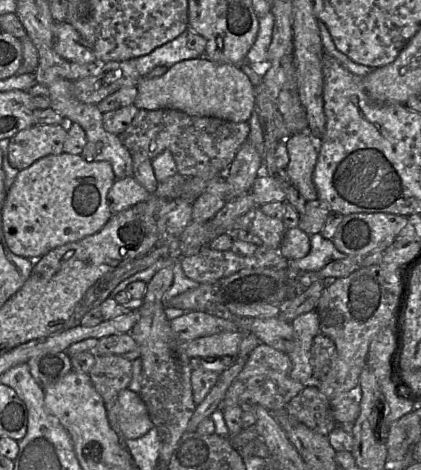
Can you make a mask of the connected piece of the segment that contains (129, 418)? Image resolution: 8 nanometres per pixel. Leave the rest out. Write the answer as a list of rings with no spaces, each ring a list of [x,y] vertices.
[[[126,388],[116,399],[116,418],[119,435],[124,439],[137,439],[145,435],[154,424],[140,395]]]

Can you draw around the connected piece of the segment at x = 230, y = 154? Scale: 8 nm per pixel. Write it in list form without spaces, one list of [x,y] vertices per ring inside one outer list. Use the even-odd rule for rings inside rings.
[[[142,109],[117,136],[130,154],[140,153],[152,160],[168,150],[180,175],[213,179],[226,173],[240,147],[248,140],[249,133],[248,122],[235,123],[216,117],[192,116],[174,109]]]

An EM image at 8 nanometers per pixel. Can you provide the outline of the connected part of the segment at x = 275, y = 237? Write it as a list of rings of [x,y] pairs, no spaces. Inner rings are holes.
[[[256,204],[233,223],[232,231],[242,229],[258,236],[263,246],[272,249],[279,249],[286,231],[282,220],[265,215]]]

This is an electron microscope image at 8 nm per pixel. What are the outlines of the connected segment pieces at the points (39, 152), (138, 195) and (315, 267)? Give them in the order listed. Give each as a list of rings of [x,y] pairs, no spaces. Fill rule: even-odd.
[[[66,123],[33,125],[20,130],[9,139],[8,162],[20,171],[47,155],[60,154],[66,135]]]
[[[129,176],[114,181],[107,195],[107,204],[113,214],[146,202],[150,196],[151,194],[137,182],[134,176]]]
[[[320,233],[309,235],[311,248],[302,259],[288,260],[289,269],[317,272],[334,260],[344,259],[347,255],[334,246],[332,240],[325,239]]]

